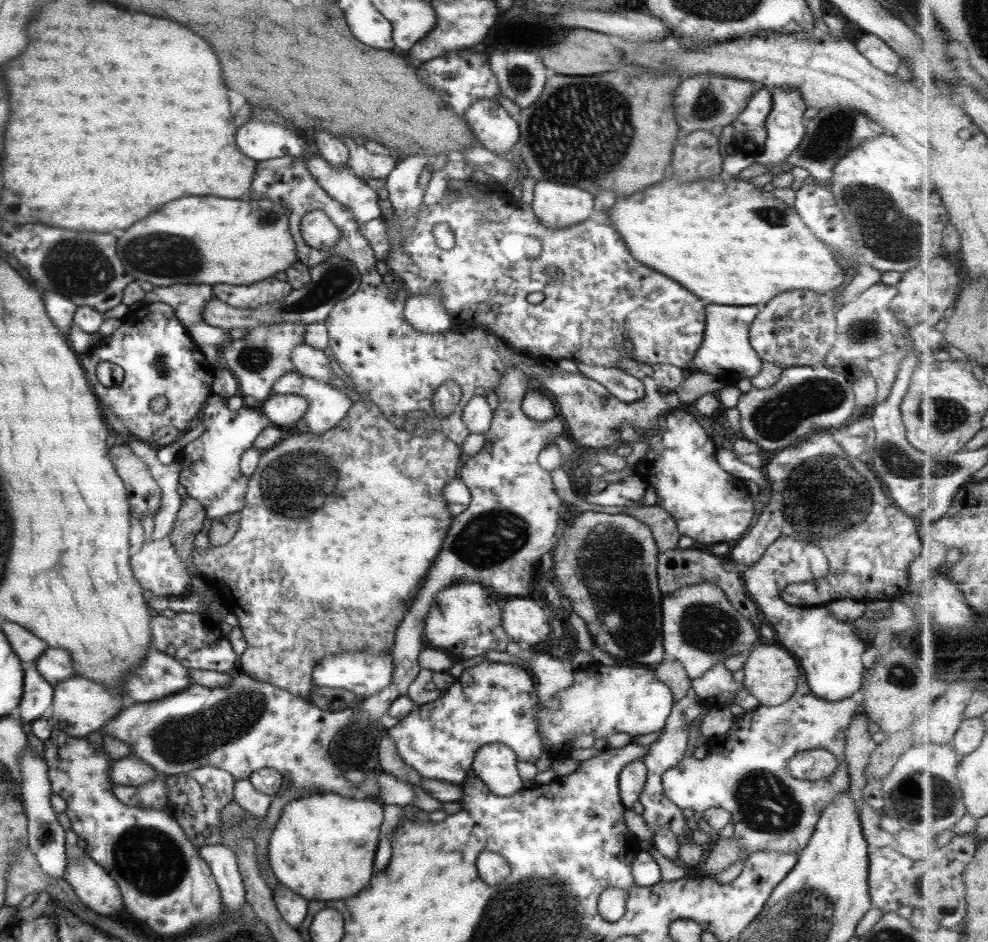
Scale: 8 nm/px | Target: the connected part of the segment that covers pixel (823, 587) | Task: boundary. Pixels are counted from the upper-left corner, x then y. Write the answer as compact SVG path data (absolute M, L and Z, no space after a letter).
M817 432L793 446L782 448L765 463L764 478L769 483L767 488L771 499L760 512L755 526L731 544L729 558L733 563L749 567L761 559L763 552L779 536L791 536L793 540L805 540L806 544L816 545L827 560L828 571L822 581L787 584L779 597L789 605L819 607L842 598L863 602L889 601L906 594L909 591L907 586L913 584L911 576L933 557L932 552L923 550L915 522L893 506L883 485L874 476L871 465L849 456L836 442L836 435Z

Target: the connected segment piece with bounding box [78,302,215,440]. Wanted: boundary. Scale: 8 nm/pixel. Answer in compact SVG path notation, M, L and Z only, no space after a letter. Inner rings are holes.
M162 302L141 304L137 309L130 310L121 317L121 324L113 329L109 336L104 336L87 356L79 356L79 364L84 370L85 378L92 387L101 406L107 406L113 414L119 416L121 424L127 428L133 438L145 440L153 436L162 426L176 428L180 433L191 428L191 424L201 416L206 400L212 395L214 368L204 359L200 349L193 343L184 326L175 318L173 308ZM99 362L112 362L123 369L120 384L105 387L97 381L95 368ZM155 396L165 396L167 405L161 412L149 409L149 400Z

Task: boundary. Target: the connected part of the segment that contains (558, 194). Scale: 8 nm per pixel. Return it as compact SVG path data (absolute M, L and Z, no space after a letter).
M535 181L531 210L545 228L567 228L587 220L594 196L567 184Z

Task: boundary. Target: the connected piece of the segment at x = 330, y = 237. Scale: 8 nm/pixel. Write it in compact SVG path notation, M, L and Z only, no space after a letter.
M311 210L301 218L299 224L301 239L307 246L325 252L331 245L341 240L339 228L321 210Z

